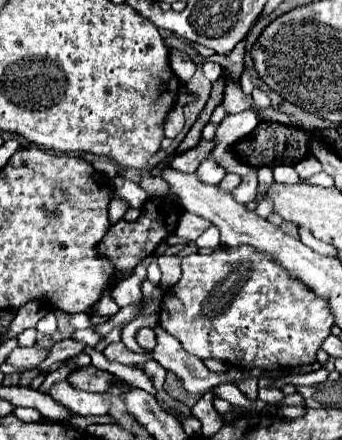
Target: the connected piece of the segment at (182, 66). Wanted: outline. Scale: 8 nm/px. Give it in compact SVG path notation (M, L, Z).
M176 49L170 51L170 65L172 65L176 77L178 77L180 81L184 81L184 83L186 83L186 81L194 75L194 71L196 71L196 65L190 61L190 57L188 57L186 53L182 53L182 51L176 51Z

